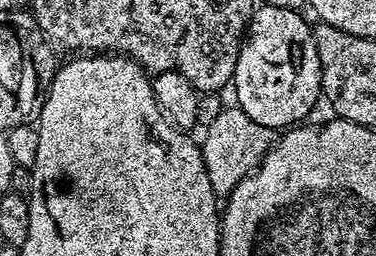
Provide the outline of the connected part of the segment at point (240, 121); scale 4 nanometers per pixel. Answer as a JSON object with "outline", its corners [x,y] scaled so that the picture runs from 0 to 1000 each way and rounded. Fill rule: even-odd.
{"outline":[[[628,414],[590,418],[582,461],[543,504],[540,527],[545,535],[532,535],[529,559],[551,648],[551,695],[561,695],[561,727],[588,773],[606,770],[609,746],[681,660],[731,547],[729,504],[668,477],[646,426]]]}

